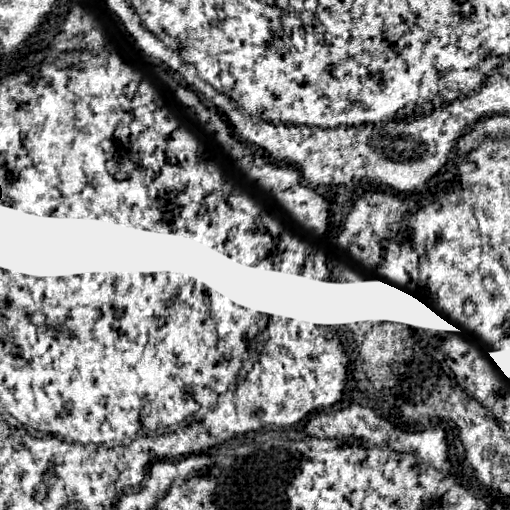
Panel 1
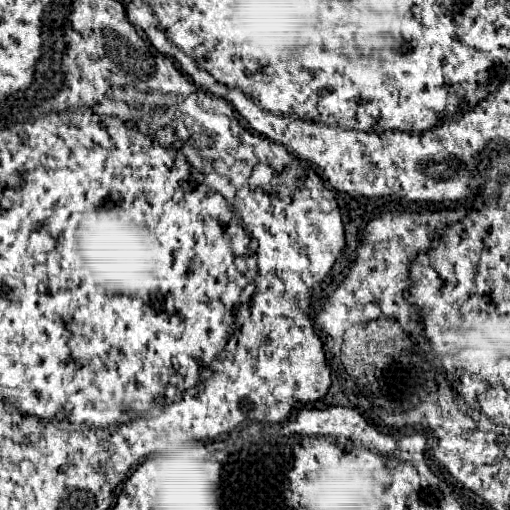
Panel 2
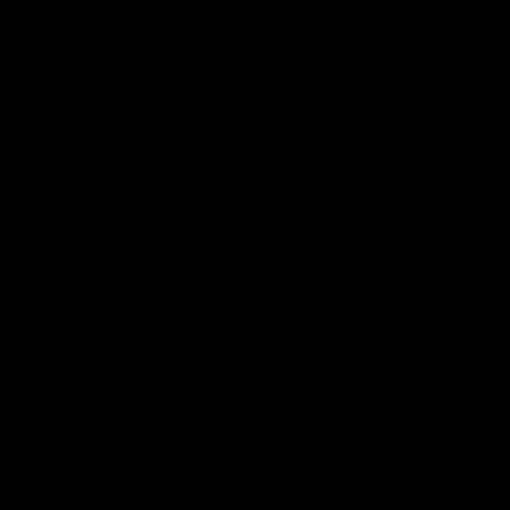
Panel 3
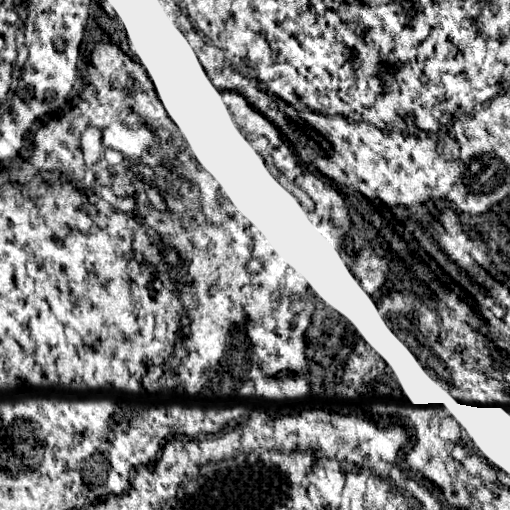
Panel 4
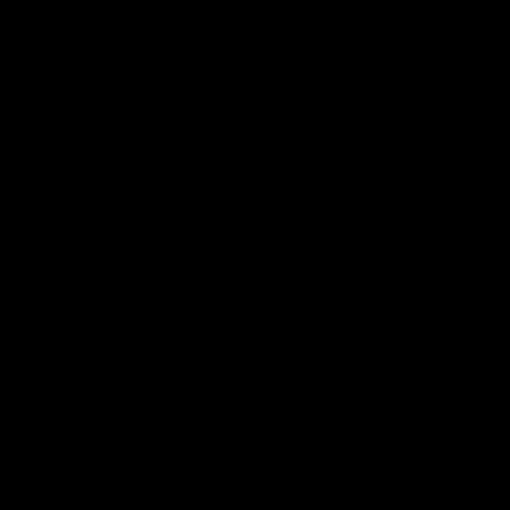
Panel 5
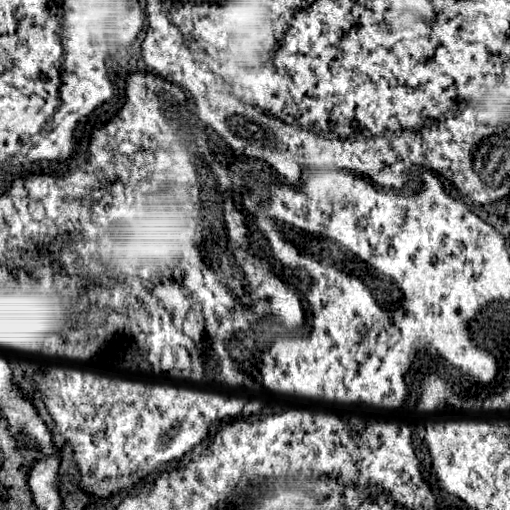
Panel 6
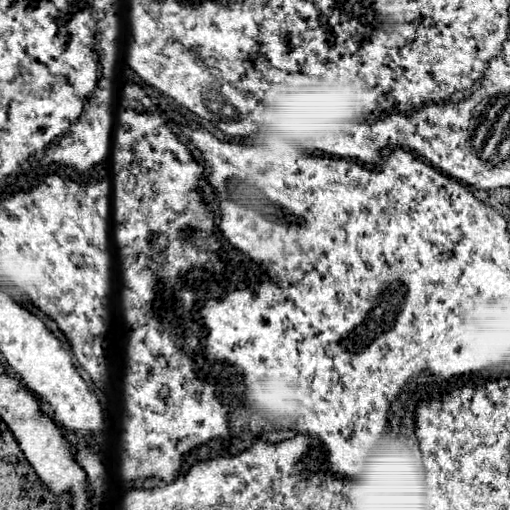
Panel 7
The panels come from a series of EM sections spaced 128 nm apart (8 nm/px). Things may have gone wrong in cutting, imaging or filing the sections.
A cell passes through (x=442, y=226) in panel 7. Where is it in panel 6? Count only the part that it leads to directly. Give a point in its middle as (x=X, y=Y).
(x=390, y=275)

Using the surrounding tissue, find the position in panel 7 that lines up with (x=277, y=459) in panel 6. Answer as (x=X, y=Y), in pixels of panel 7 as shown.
(x=260, y=480)

